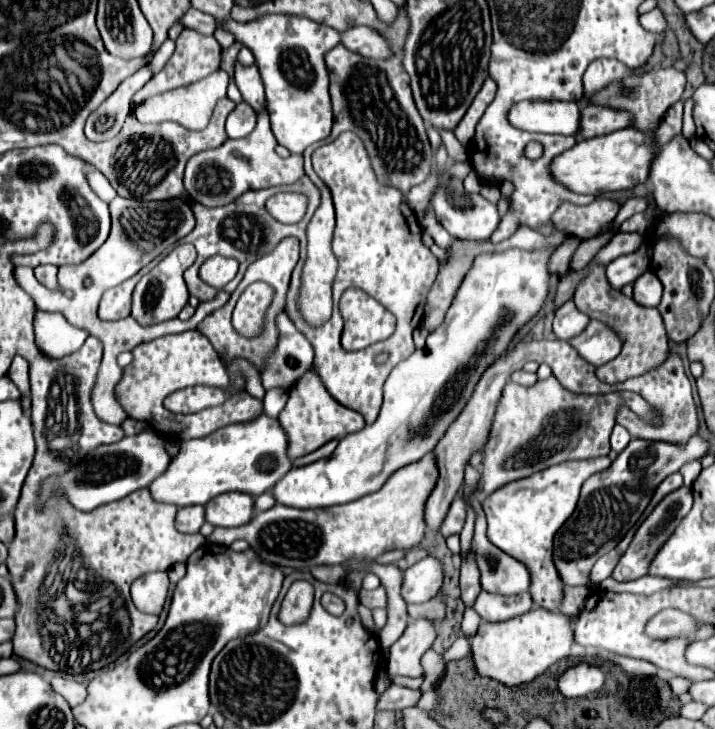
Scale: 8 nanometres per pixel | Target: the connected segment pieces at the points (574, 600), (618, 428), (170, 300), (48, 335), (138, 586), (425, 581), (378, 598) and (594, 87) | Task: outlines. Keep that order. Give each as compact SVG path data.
M564 587L564 599L562 599L562 607L560 611L566 615L576 615L582 611L584 601L588 599L590 591L586 587Z
M614 425L610 443L612 443L612 449L614 449L616 453L620 453L620 451L630 443L630 433L628 433L622 425Z
M178 245L170 255L166 255L150 273L146 273L132 295L132 317L140 321L140 325L152 325L152 323L162 323L168 319L178 317L182 307L188 303L188 289L182 279L182 273L194 263L196 259L196 249L194 245Z
M36 311L34 335L40 353L44 353L48 359L60 359L68 353L74 353L88 337L88 333L70 325L62 313L44 311Z
M148 573L132 583L132 601L142 613L160 615L168 597L168 575Z
M428 555L404 571L402 597L406 599L406 603L426 603L438 595L442 581L444 581L442 561Z
M378 587L374 591L360 591L360 603L366 605L368 609L374 609L374 607L386 607L386 591L384 587Z
M606 57L592 61L592 65L588 65L588 69L584 73L584 95L588 97L588 95L596 93L610 81L622 79L626 73L628 73L628 67L620 61L612 61Z

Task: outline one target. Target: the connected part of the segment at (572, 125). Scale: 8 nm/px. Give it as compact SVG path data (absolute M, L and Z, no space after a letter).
M520 101L508 111L508 121L522 131L576 135L580 107L576 101Z

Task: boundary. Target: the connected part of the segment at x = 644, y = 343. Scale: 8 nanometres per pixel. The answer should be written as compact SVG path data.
M592 265L590 273L576 285L574 291L574 303L576 307L586 313L590 319L604 321L604 325L620 331L620 337L624 337L624 351L620 353L620 359L608 361L604 367L598 369L598 379L606 383L622 383L630 377L642 375L644 371L660 365L668 355L668 335L662 323L662 317L658 309L644 309L634 303L634 299L624 297L618 289L612 289L606 279L606 267L604 265Z

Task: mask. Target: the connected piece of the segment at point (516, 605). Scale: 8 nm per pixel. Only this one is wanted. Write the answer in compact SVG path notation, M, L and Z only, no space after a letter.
M480 591L480 597L476 597L476 605L472 605L472 609L484 621L506 621L516 615L528 613L532 609L532 597L530 593L504 597L500 593Z

